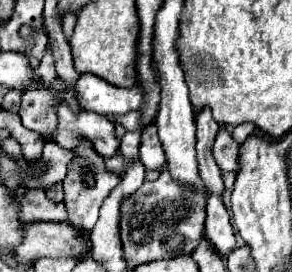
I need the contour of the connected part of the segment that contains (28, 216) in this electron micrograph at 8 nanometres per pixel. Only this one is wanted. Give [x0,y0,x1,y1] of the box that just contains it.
[19,190,67,222]

